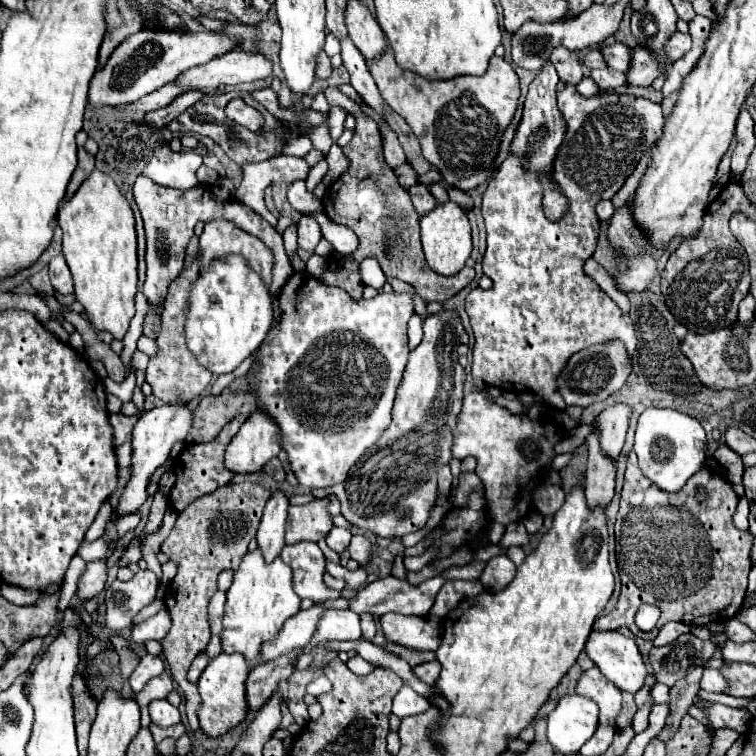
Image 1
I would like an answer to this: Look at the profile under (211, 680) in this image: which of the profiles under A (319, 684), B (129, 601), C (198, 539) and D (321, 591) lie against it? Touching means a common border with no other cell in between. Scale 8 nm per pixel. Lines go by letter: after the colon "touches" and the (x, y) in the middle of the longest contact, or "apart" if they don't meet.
A: apart
B: apart
C: touches (198, 706)
D: apart

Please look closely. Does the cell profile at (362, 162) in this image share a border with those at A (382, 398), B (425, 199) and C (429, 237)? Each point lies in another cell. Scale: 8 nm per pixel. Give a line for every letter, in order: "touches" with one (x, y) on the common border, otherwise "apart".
A: touches (339, 287)
B: touches (412, 203)
C: touches (427, 261)

